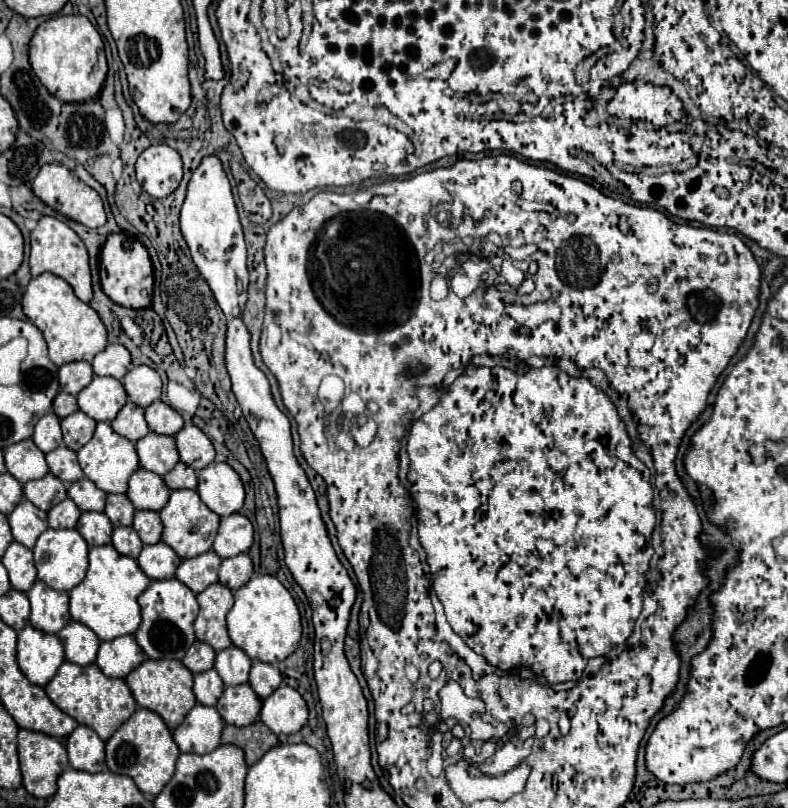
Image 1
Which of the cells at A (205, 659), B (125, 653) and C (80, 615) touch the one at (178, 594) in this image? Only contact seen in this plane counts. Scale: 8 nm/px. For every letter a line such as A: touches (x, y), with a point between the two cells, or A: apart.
A: touches (187, 649)
B: touches (140, 646)
C: touches (140, 606)

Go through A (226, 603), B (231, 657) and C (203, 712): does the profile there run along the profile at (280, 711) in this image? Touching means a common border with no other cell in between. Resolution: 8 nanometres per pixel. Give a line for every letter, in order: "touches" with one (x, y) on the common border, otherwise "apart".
A: apart
B: apart
C: apart

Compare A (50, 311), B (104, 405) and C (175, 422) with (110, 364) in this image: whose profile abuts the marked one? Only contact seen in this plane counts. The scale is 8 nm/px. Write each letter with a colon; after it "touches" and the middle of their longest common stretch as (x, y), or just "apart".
A: touches (101, 351)
B: touches (108, 375)
C: apart

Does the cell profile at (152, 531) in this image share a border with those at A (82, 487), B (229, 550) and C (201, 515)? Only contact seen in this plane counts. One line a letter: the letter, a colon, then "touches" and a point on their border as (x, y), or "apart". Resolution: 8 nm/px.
A: apart
B: apart
C: touches (162, 523)

